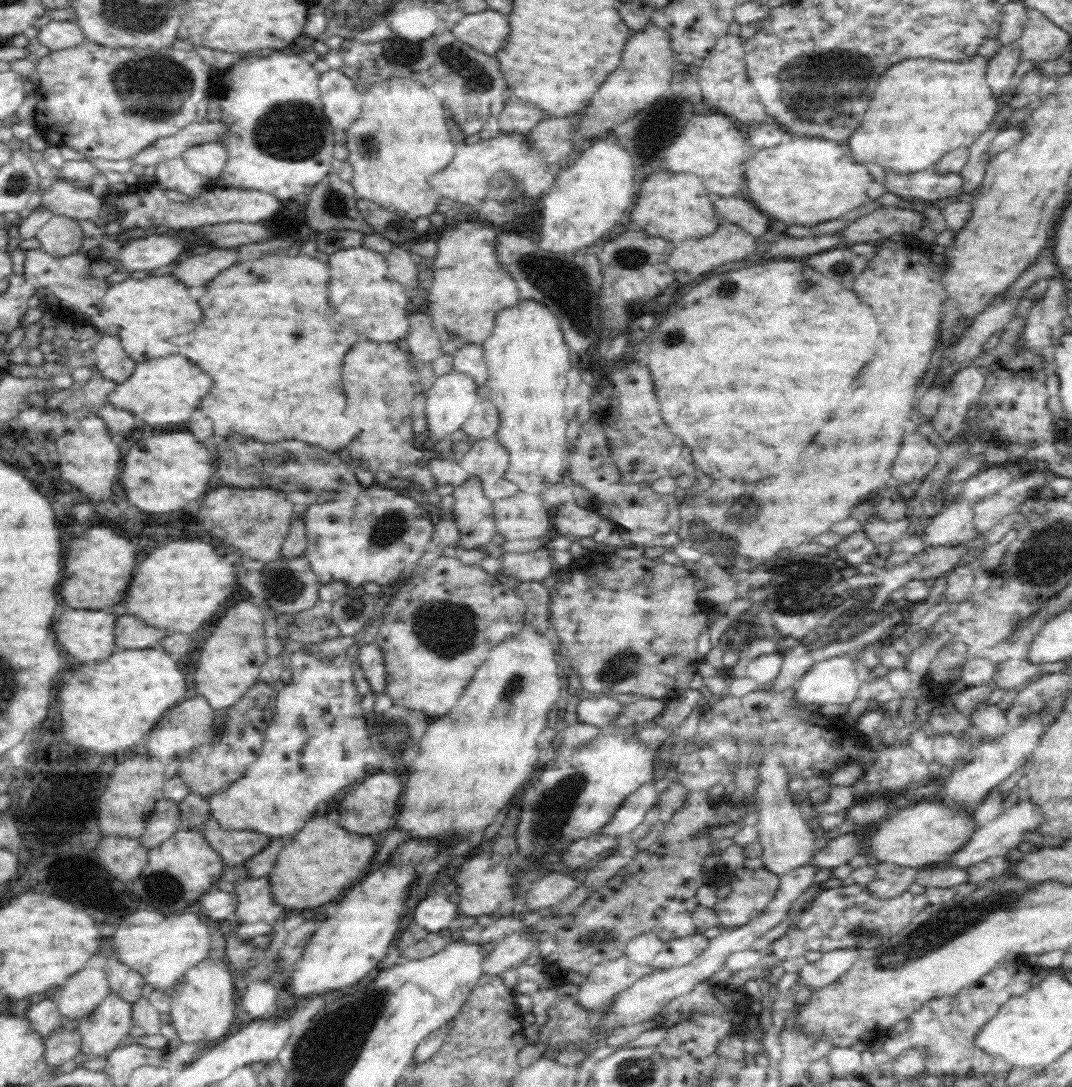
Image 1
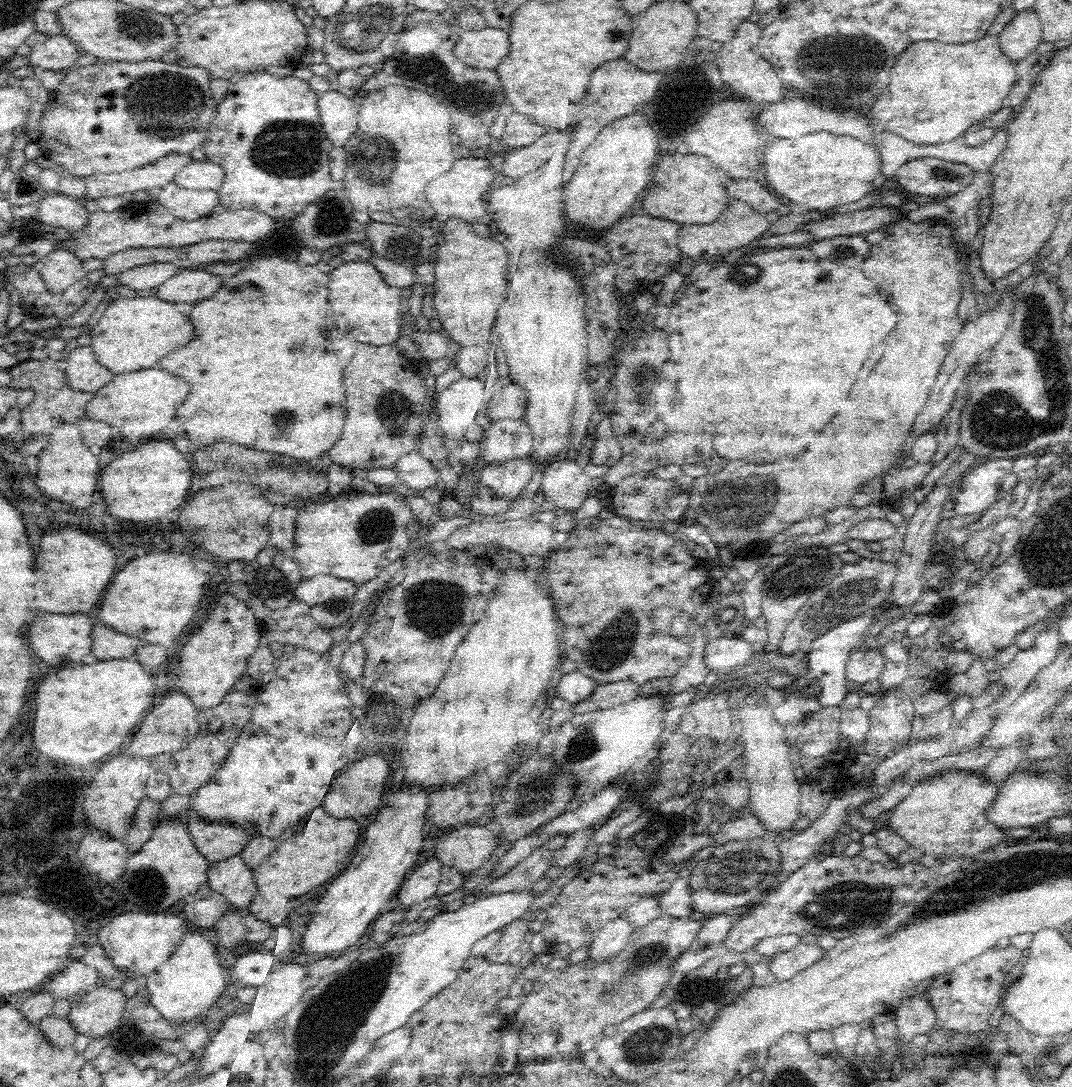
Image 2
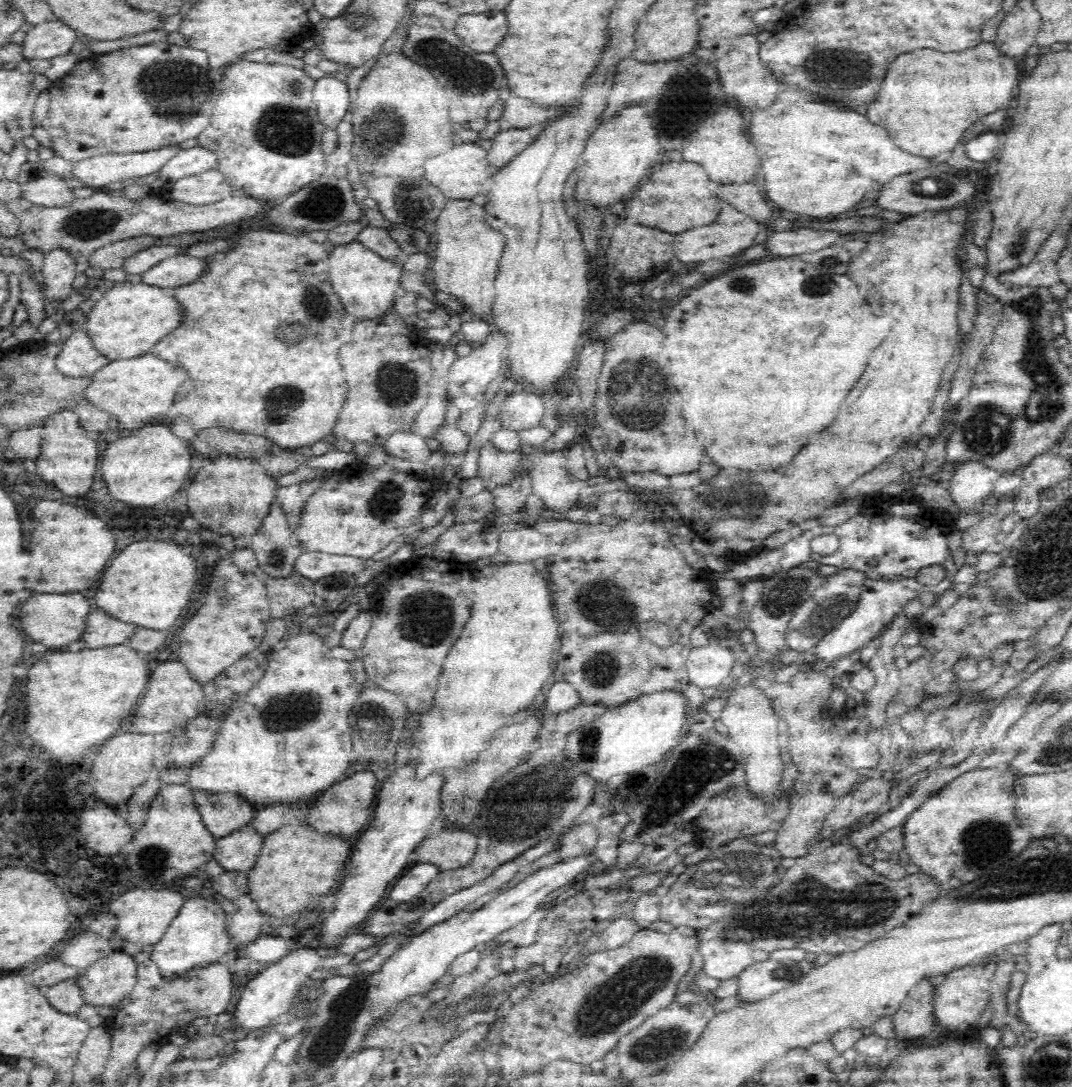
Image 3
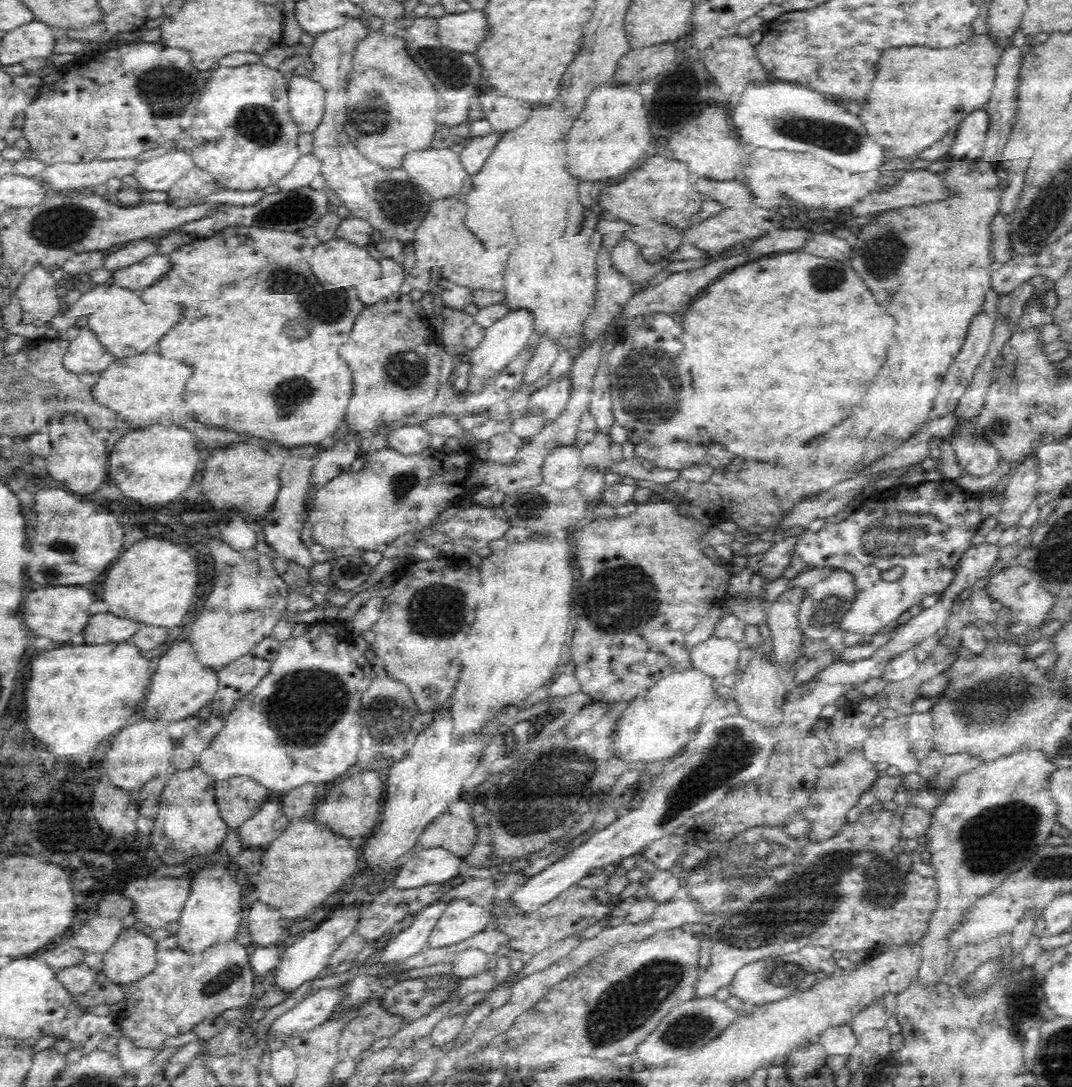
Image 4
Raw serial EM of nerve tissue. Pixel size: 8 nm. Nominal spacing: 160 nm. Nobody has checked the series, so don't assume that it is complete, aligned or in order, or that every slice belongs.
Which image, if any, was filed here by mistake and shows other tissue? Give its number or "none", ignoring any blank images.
none

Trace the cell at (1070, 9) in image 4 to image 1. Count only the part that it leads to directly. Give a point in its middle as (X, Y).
(1042, 39)

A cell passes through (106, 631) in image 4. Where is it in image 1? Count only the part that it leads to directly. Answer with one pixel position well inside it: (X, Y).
(130, 632)

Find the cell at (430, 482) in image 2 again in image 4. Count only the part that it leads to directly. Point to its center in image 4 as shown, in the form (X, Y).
(406, 440)

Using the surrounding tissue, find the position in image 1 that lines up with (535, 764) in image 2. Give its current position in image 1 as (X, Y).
(541, 783)

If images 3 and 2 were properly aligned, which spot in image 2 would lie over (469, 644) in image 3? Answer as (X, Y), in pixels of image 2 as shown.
(474, 629)

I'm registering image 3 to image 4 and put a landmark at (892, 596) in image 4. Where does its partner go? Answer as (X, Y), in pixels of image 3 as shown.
(878, 598)

